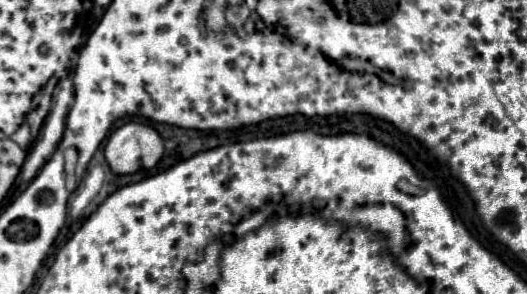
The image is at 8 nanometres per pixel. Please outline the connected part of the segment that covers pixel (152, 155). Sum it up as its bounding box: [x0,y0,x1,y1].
[105,122,163,174]

